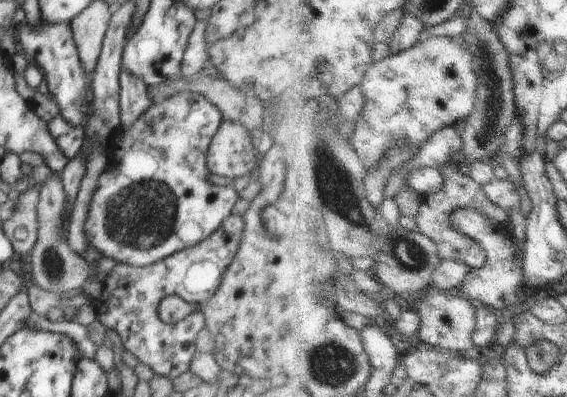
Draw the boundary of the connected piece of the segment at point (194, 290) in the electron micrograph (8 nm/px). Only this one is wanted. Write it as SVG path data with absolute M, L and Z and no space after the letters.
M230 214L209 237L161 261L143 267L117 263L109 273L101 276L104 286L97 299L97 319L124 350L131 351L154 373L173 381L190 369L191 358L197 352L194 340L205 327L205 315L203 310L193 311L177 323L168 324L159 318L158 305L167 295L177 295L187 303L203 308L216 292L222 275L233 261L243 232L244 219Z

